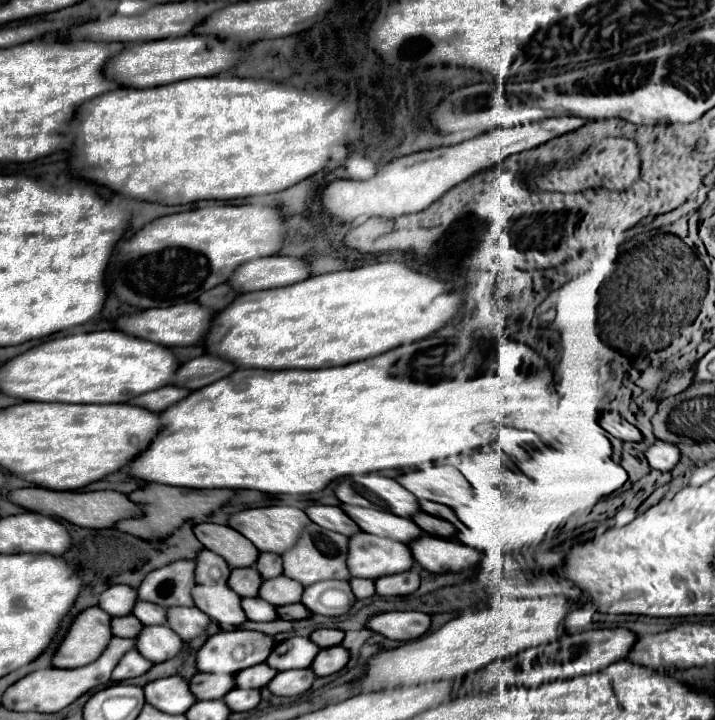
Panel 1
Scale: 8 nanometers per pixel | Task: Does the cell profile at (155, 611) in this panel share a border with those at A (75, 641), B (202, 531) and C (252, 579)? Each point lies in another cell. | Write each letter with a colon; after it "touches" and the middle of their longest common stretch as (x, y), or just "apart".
A: apart
B: apart
C: apart

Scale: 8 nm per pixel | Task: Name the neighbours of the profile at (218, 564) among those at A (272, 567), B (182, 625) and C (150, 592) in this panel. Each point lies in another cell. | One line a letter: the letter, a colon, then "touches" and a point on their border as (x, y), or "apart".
A: apart
B: apart
C: touches (194, 572)

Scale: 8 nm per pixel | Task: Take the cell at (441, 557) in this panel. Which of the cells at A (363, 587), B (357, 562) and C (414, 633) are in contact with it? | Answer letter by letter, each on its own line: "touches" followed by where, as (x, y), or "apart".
A: apart
B: touches (411, 552)
C: apart

